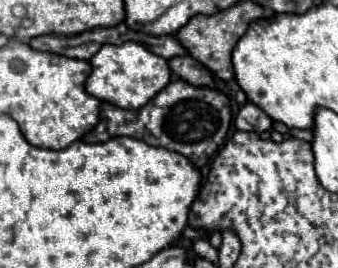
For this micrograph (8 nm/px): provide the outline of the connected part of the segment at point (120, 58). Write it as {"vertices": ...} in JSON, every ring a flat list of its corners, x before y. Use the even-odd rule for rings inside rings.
{"vertices":[[127,41,123,45,103,45,91,59,91,75,87,79,87,93,99,101,107,101,121,109,139,109,149,103,171,79,169,65,163,57,147,51,143,45]]}

